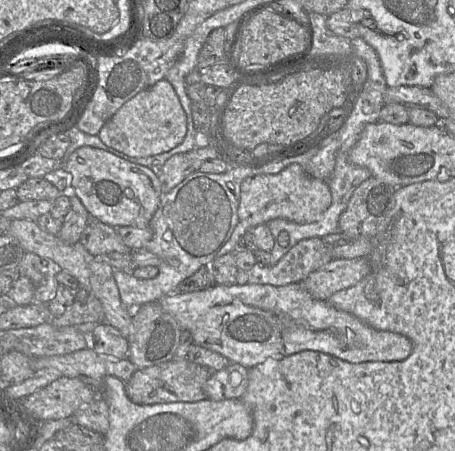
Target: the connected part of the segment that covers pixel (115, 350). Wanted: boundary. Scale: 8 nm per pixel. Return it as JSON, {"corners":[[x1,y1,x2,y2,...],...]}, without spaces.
{"corners":[[106,322,96,324,90,335,90,346,99,355,113,359,126,358,128,354,128,339]]}

